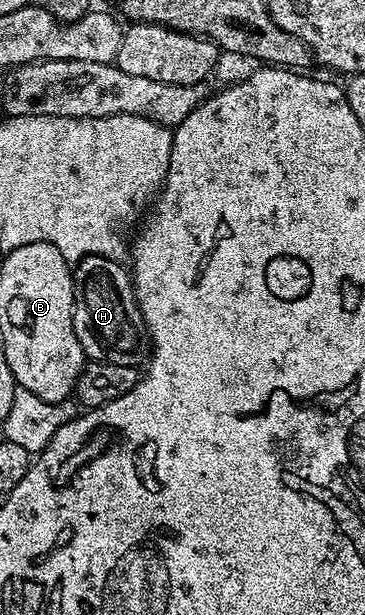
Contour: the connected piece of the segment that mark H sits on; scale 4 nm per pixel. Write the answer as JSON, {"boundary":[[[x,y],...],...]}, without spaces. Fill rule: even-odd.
{"boundary":[[[87,256],[80,262],[76,263],[73,268],[73,279],[75,282],[75,305],[73,306],[73,330],[77,334],[77,342],[81,342],[83,347],[83,355],[88,361],[109,362],[110,364],[120,364],[121,366],[139,366],[148,359],[149,356],[149,337],[147,335],[147,327],[143,321],[143,315],[139,309],[139,303],[135,297],[135,286],[132,277],[122,268],[123,265],[118,259],[111,259],[105,256]]]}

